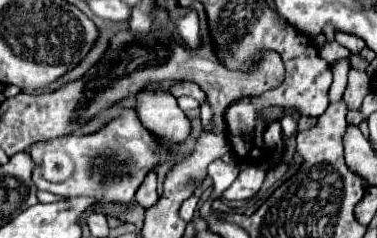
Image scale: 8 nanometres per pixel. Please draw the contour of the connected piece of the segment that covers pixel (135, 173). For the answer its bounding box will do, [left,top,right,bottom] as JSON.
[30,109,174,203]

